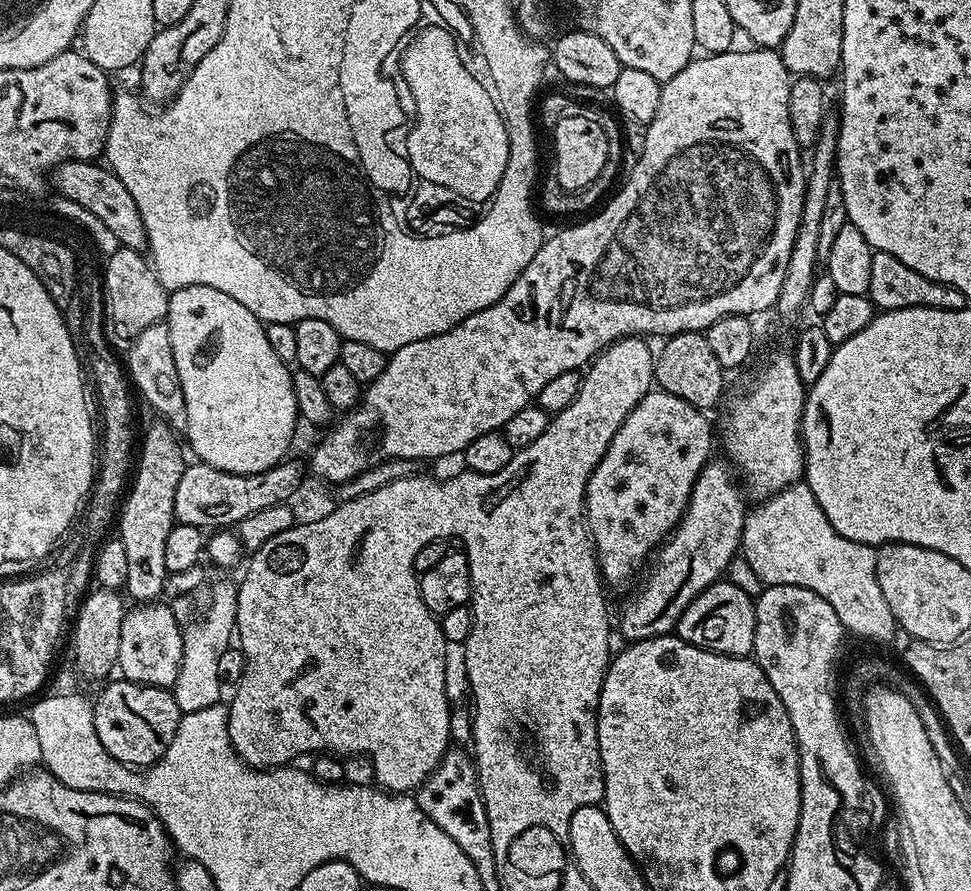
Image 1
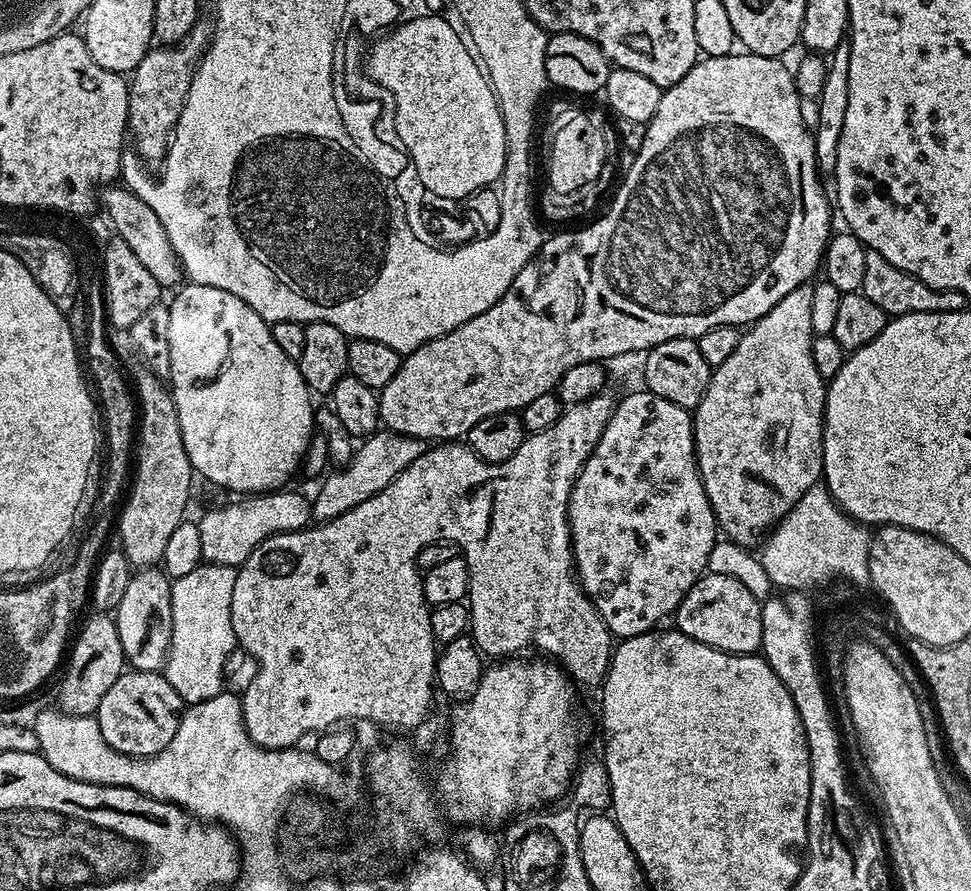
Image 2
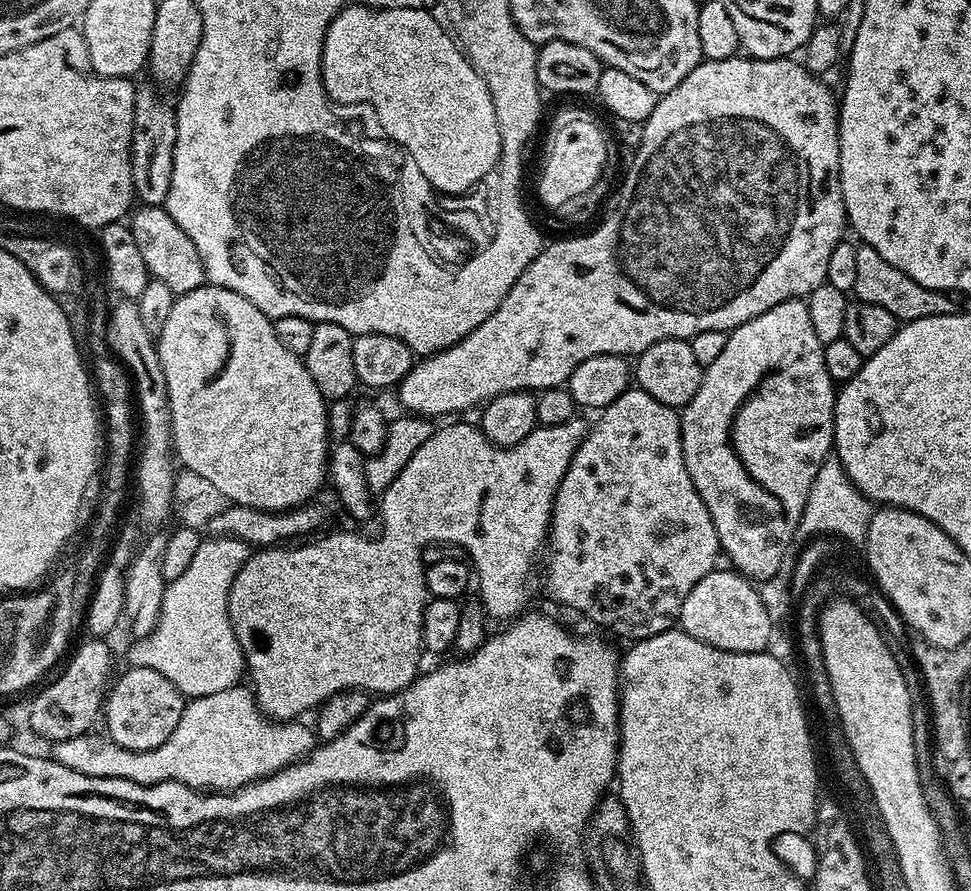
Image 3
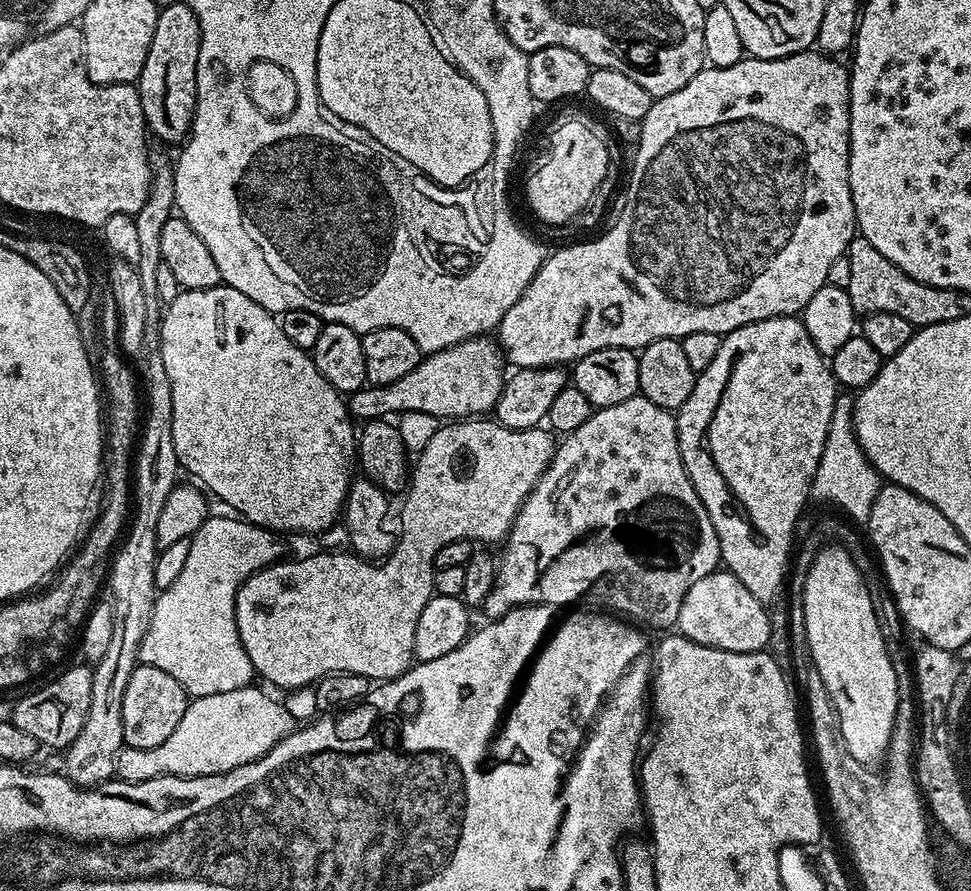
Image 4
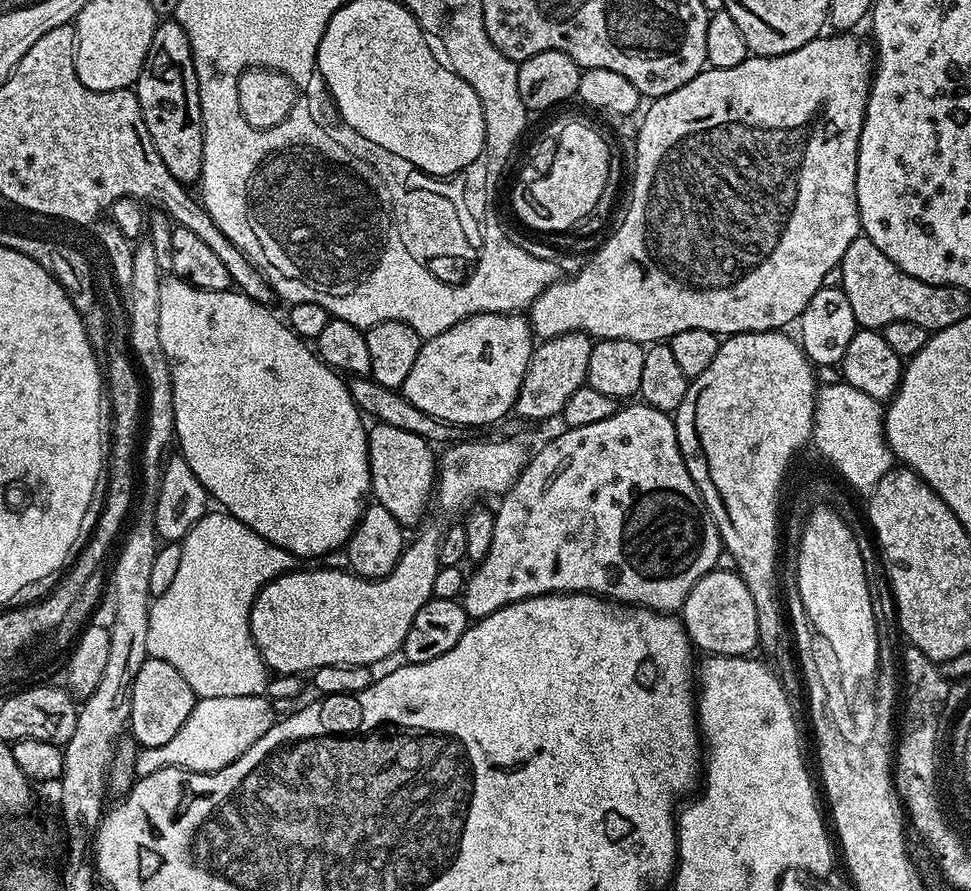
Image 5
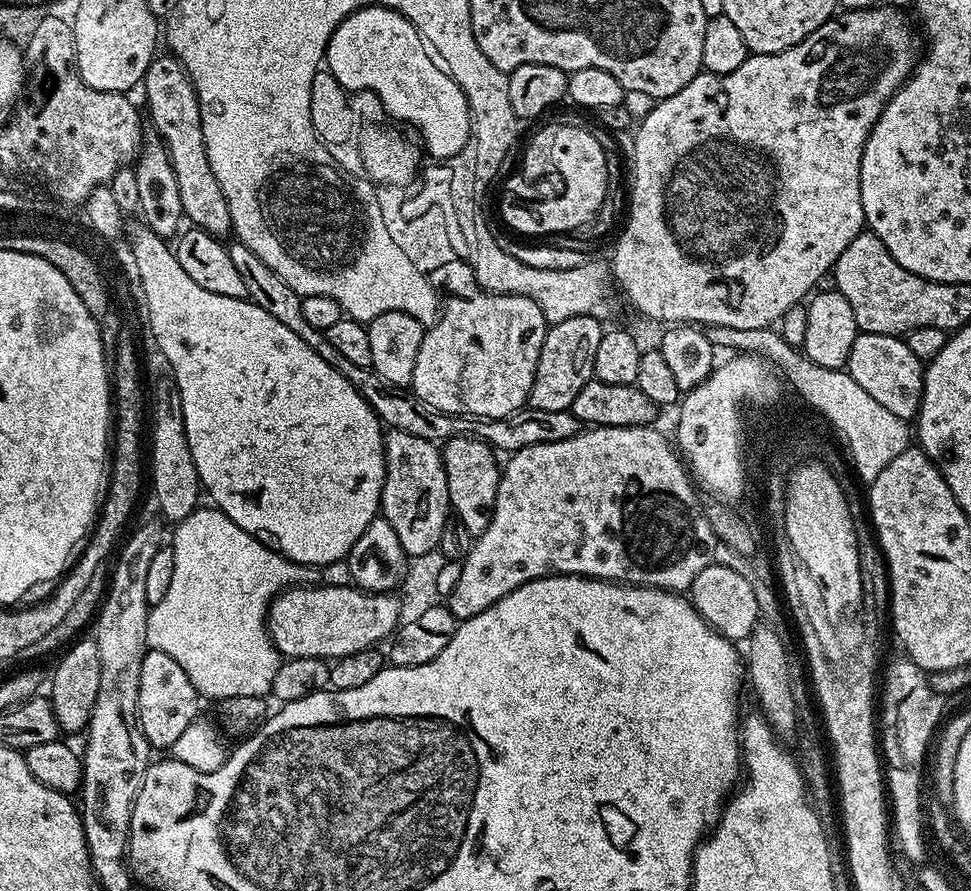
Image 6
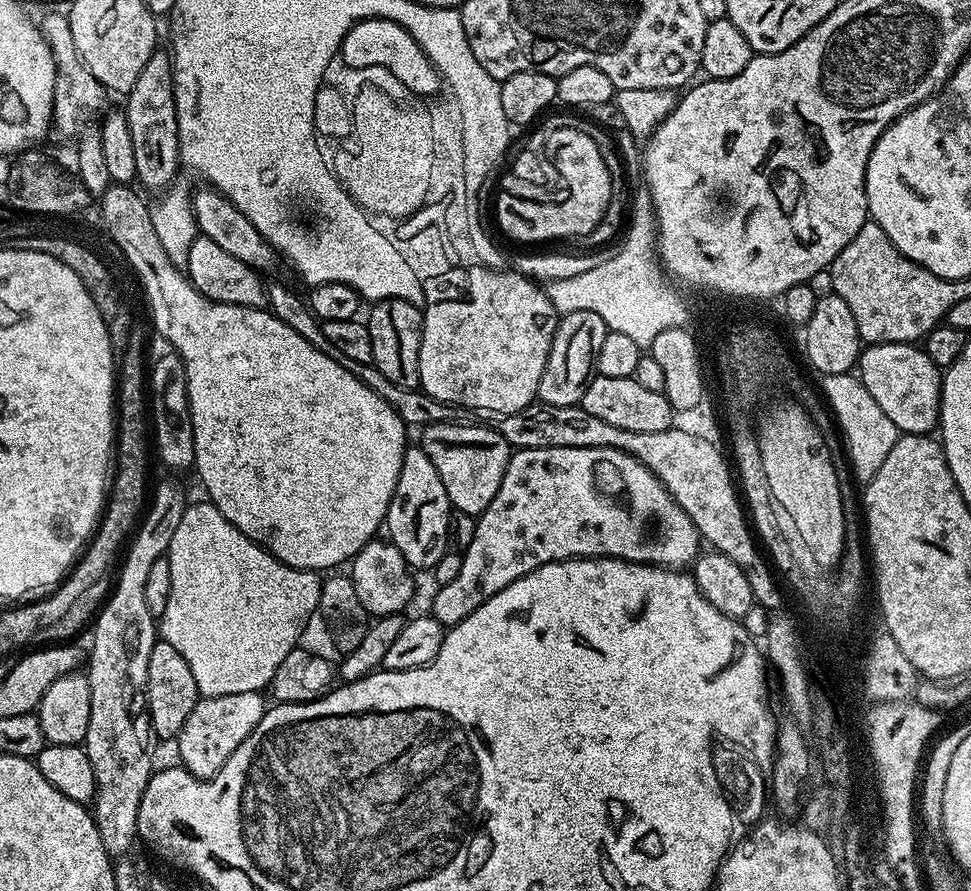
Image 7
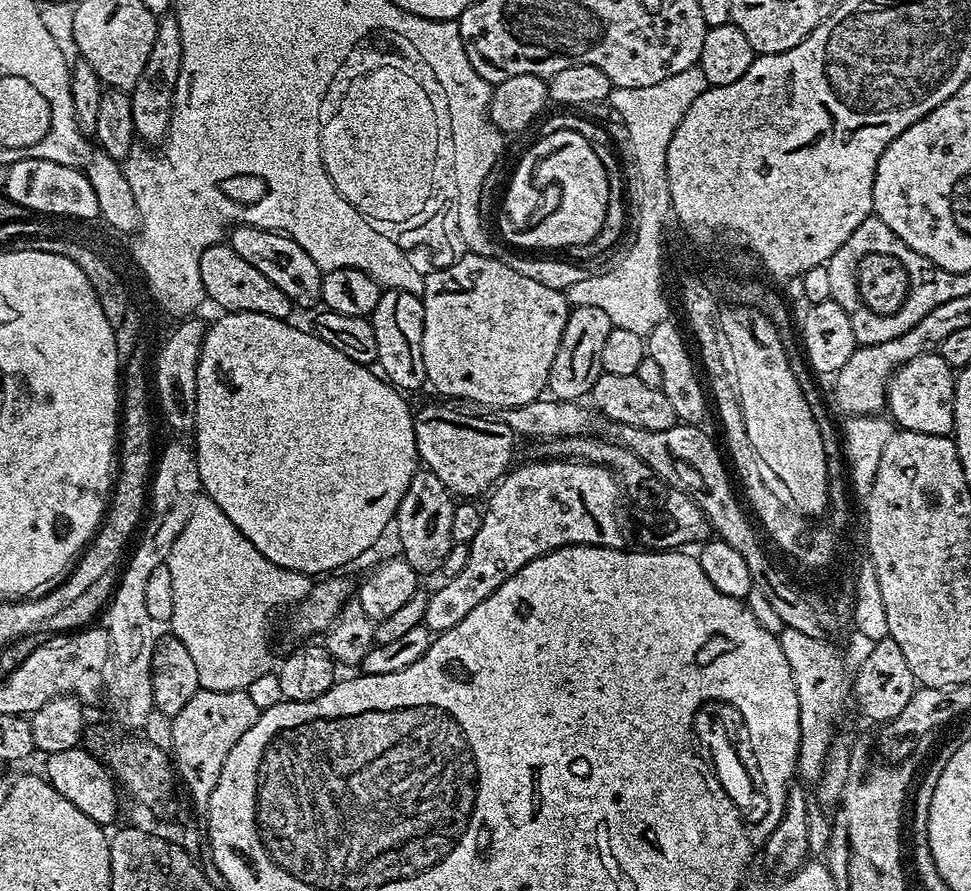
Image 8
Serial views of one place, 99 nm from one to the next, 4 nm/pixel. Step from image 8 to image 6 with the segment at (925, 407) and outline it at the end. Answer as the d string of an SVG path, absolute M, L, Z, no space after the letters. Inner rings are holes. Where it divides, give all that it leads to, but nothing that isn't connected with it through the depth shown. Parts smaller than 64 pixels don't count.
M860 332L850 346L850 358L846 370L881 406L886 406L890 414L905 422L912 422L920 410L920 399L924 389L925 365L910 350L907 339L899 336L883 336Z

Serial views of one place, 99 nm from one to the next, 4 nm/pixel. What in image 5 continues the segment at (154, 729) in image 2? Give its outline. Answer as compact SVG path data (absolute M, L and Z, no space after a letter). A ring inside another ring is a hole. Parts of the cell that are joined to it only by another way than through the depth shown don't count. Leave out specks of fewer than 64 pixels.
M151 658L144 660L132 683L132 709L127 723L130 736L132 732L131 739L140 748L164 746L178 734L197 701L196 692L190 690L190 682L186 682L186 678L182 678L182 674L178 674L178 670L170 666L170 662Z

